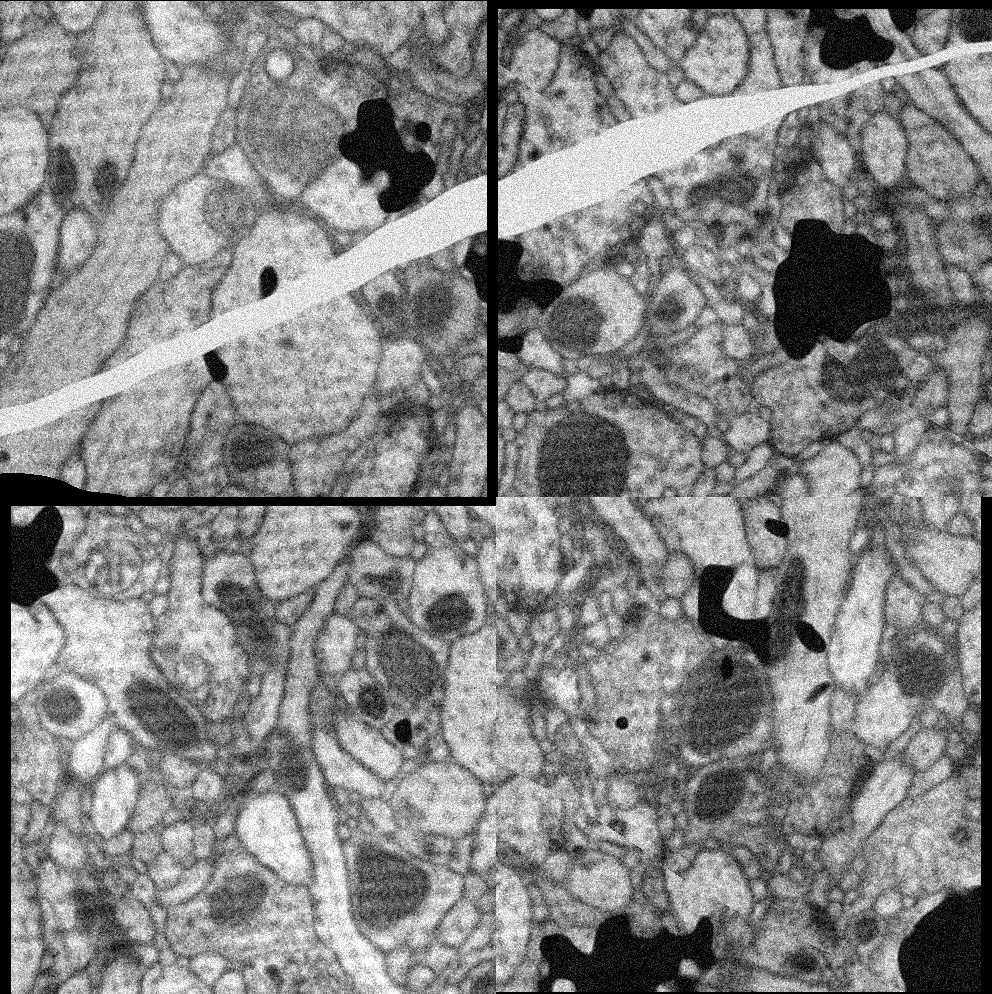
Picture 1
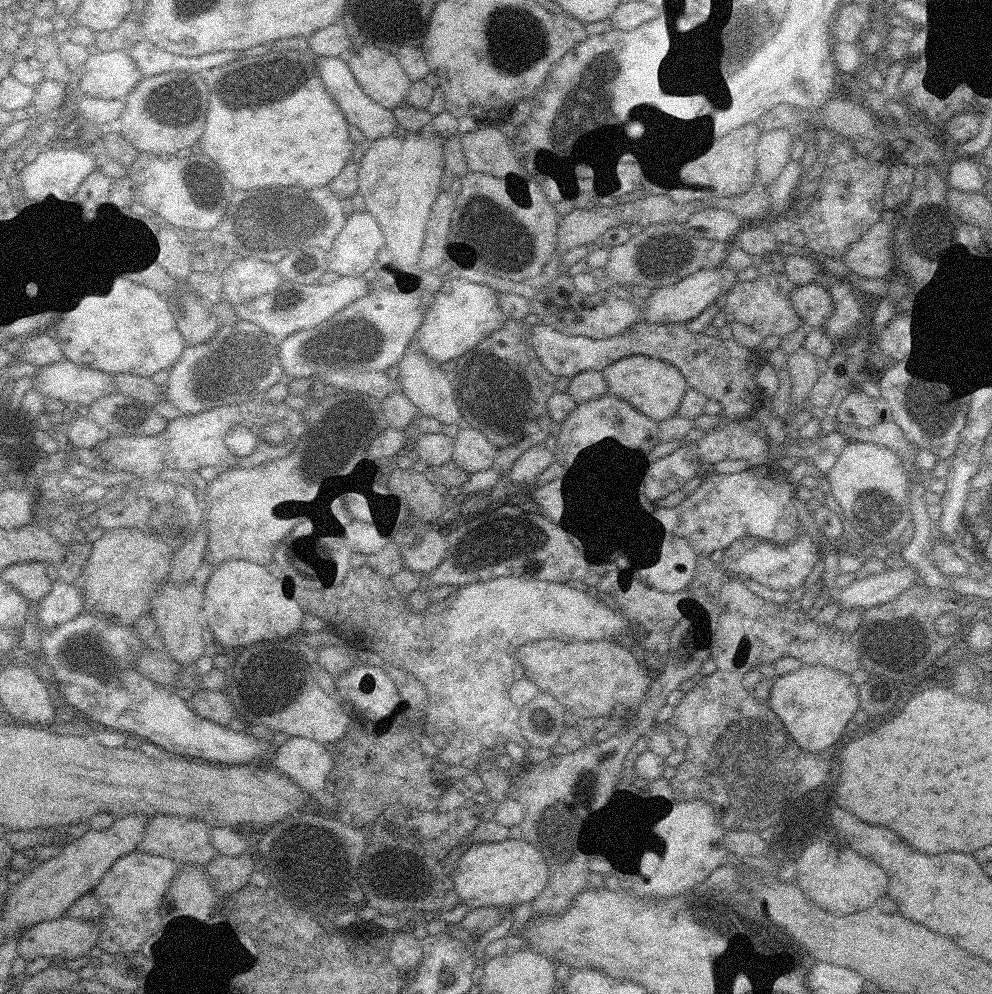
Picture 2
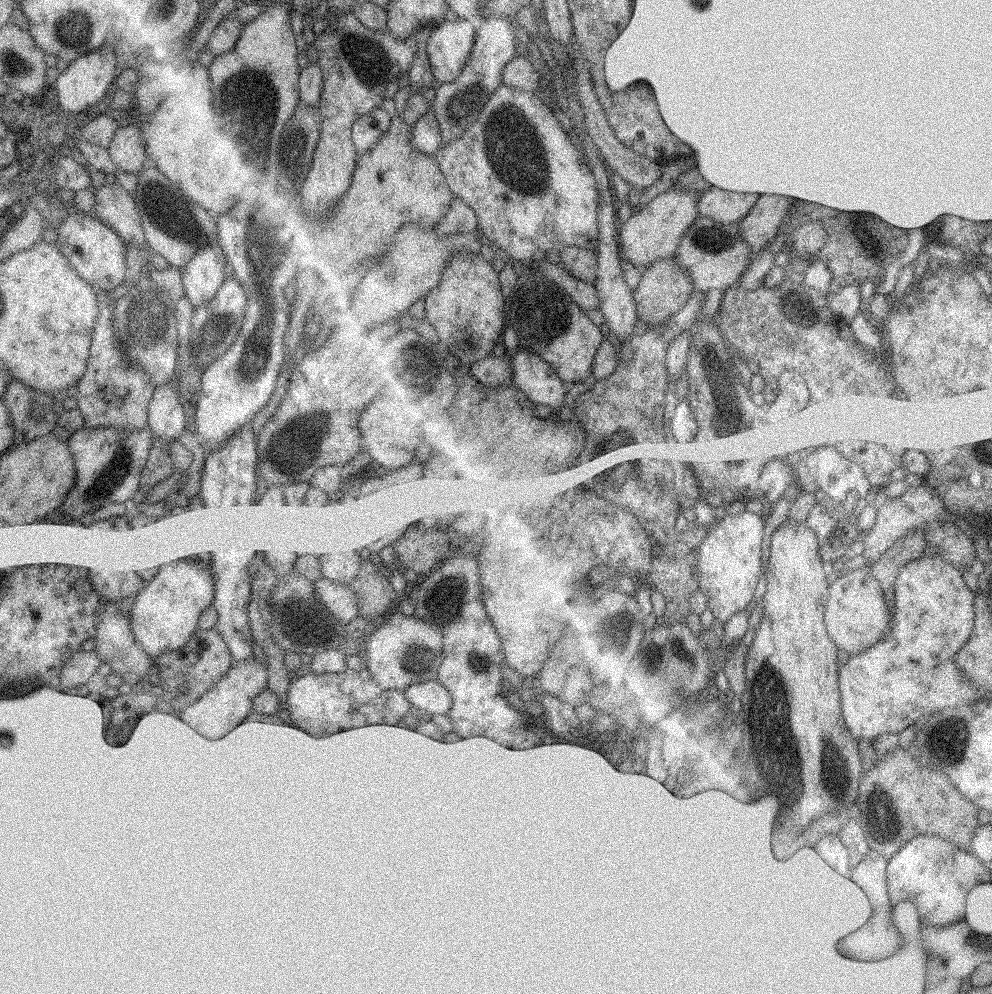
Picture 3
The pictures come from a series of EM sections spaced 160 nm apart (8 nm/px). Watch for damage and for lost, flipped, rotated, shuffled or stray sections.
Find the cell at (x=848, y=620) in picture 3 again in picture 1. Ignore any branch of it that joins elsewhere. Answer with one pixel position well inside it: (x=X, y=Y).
(x=599, y=879)

